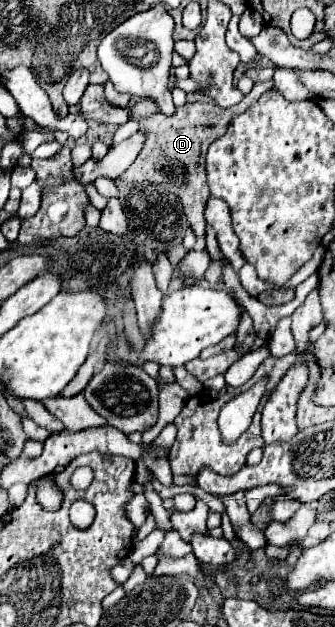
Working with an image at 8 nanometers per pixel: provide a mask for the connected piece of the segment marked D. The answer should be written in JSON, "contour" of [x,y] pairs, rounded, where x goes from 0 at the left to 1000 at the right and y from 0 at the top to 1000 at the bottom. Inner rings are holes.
{"contour":[[[809,129],[797,132],[767,132],[749,148],[696,171],[654,171],[642,164],[552,164],[546,171],[522,171],[516,183],[481,180],[475,167],[451,158],[421,158],[397,171],[385,171],[385,187],[415,193],[415,206],[433,209],[439,222],[427,228],[421,244],[397,257],[397,263],[355,282],[373,292],[415,292],[415,289],[445,289],[469,295],[504,295],[504,305],[522,308],[540,317],[546,340],[558,343],[558,352],[576,365],[582,375],[612,378],[612,352],[606,352],[606,327],[618,324],[618,295],[612,295],[612,276],[606,276],[606,257],[618,234],[654,222],[696,187],[719,183],[737,171],[749,171],[767,155],[791,145],[809,142]]]}

